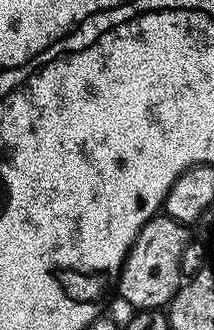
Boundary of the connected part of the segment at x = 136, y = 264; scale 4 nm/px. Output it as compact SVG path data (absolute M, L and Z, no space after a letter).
M160 212L137 232L137 240L133 240L117 279L119 294L131 305L132 311L163 310L170 306L185 278L183 257L187 254L187 230L184 223Z

